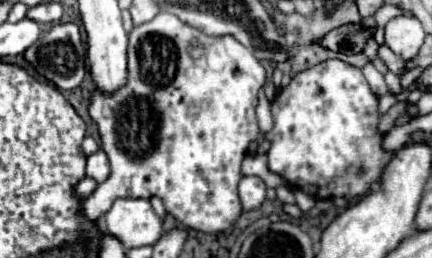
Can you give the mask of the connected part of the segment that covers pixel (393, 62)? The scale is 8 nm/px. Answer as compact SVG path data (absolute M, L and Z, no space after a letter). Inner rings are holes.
M379 47L379 57L387 63L387 67L389 67L389 71L393 71L395 75L405 75L407 73L407 67L405 67L405 61L401 59L401 57L397 57L389 47Z

